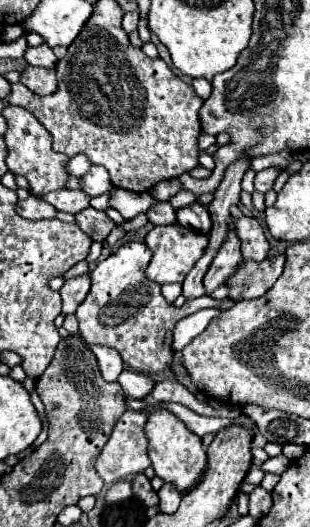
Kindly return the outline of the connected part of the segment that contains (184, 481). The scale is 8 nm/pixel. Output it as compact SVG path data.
M156 409L150 413L146 423L146 437L148 437L148 453L156 475L164 481L174 485L180 493L188 493L194 485L200 483L206 471L206 451L202 449L202 441L194 435L178 417L164 409Z

